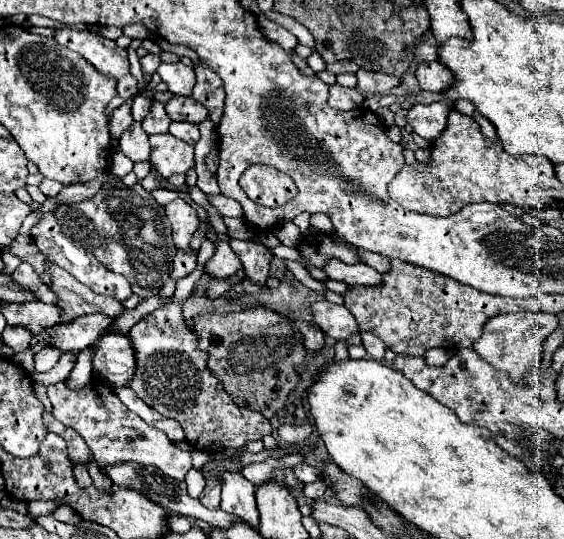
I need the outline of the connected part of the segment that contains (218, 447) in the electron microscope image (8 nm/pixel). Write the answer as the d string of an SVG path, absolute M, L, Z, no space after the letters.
M205 239L197 255L197 267L191 275L177 281L173 303L153 311L141 319L127 333L131 347L135 351L135 375L125 385L137 393L151 409L159 411L163 417L179 421L185 431L187 443L205 453L221 453L225 449L241 449L249 441L263 439L271 433L271 423L251 409L241 409L235 405L233 397L223 389L223 383L215 379L207 365L207 351L197 349L199 337L185 325L181 303L191 295L195 283L205 275L205 265L215 253L215 245Z

